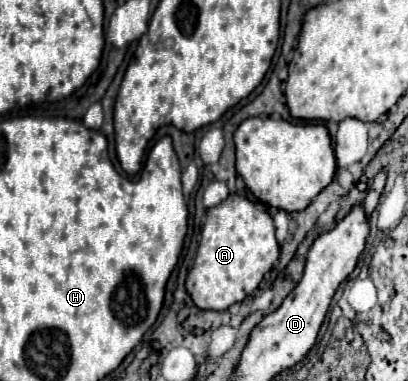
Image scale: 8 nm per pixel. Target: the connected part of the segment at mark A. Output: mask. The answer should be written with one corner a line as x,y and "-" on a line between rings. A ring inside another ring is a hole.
230,193
220,205
210,207
206,211
206,223
202,227
202,237
200,237
200,245
198,245
198,251
194,257
194,265
186,277
186,291
190,293
196,307
224,311
232,303
240,303
248,295
254,293
254,289
260,285
264,273
268,273
274,267
274,263
278,261
278,255
280,255
280,247
274,237
272,217
266,211
260,211
246,197
242,197
238,193

